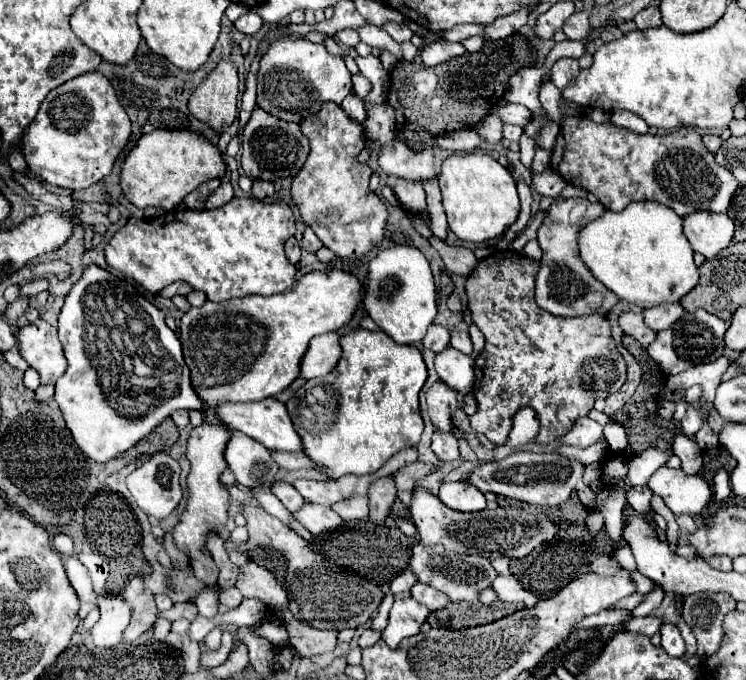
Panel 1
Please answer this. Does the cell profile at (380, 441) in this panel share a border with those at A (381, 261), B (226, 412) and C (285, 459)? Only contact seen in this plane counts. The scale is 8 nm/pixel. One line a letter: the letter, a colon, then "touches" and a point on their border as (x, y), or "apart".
A: touches (393, 339)
B: touches (294, 427)
C: touches (312, 459)

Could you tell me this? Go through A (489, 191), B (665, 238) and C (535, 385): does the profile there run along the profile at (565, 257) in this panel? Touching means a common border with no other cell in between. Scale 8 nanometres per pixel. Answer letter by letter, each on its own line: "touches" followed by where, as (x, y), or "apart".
A: apart
B: touches (591, 272)
C: touches (552, 313)

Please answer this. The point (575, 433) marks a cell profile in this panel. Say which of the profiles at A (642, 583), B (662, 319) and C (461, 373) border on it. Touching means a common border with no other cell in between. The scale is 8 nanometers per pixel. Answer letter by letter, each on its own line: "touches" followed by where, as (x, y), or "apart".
A: apart
B: apart
C: apart

